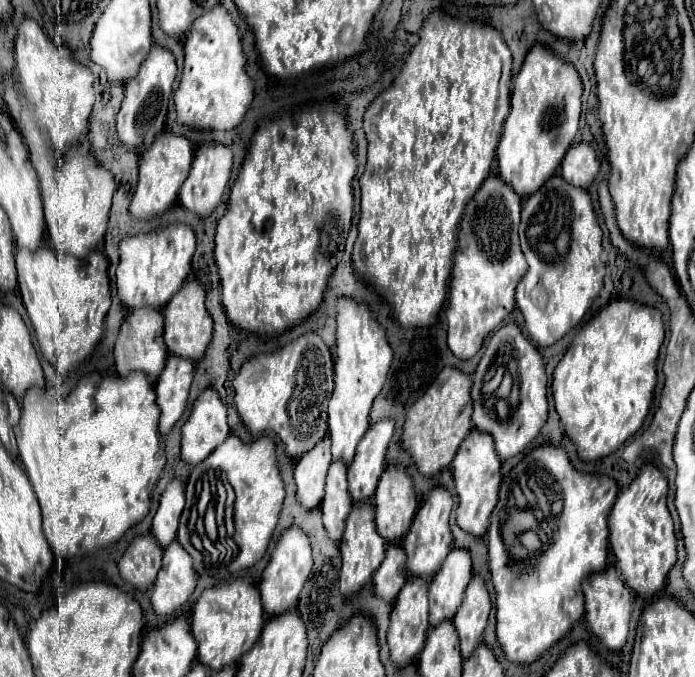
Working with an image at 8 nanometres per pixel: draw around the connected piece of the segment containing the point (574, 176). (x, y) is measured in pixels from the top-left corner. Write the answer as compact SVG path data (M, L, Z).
M589 143L573 145L561 163L563 179L569 185L575 185L581 189L587 189L597 177L597 173L599 173L599 161Z

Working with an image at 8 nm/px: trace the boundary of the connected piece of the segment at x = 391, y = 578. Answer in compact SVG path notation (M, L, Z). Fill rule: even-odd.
M389 545L383 565L375 571L373 583L375 583L375 593L385 599L387 603L393 603L399 589L407 581L407 571L405 571L405 553L401 545Z

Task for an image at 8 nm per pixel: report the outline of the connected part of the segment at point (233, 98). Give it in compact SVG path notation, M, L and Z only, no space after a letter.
M223 5L211 9L191 25L191 33L185 37L185 67L181 73L181 83L175 93L177 119L195 129L233 129L245 117L251 101L253 101L253 79L245 71L247 57L243 53L243 39L239 35L239 27Z

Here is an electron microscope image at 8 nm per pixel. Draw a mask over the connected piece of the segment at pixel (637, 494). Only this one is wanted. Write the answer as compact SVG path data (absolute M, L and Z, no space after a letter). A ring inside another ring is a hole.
M645 463L631 485L623 489L613 503L609 513L609 545L625 585L637 595L651 599L665 587L667 573L675 565L677 553L673 521L667 511L667 481L655 465Z

